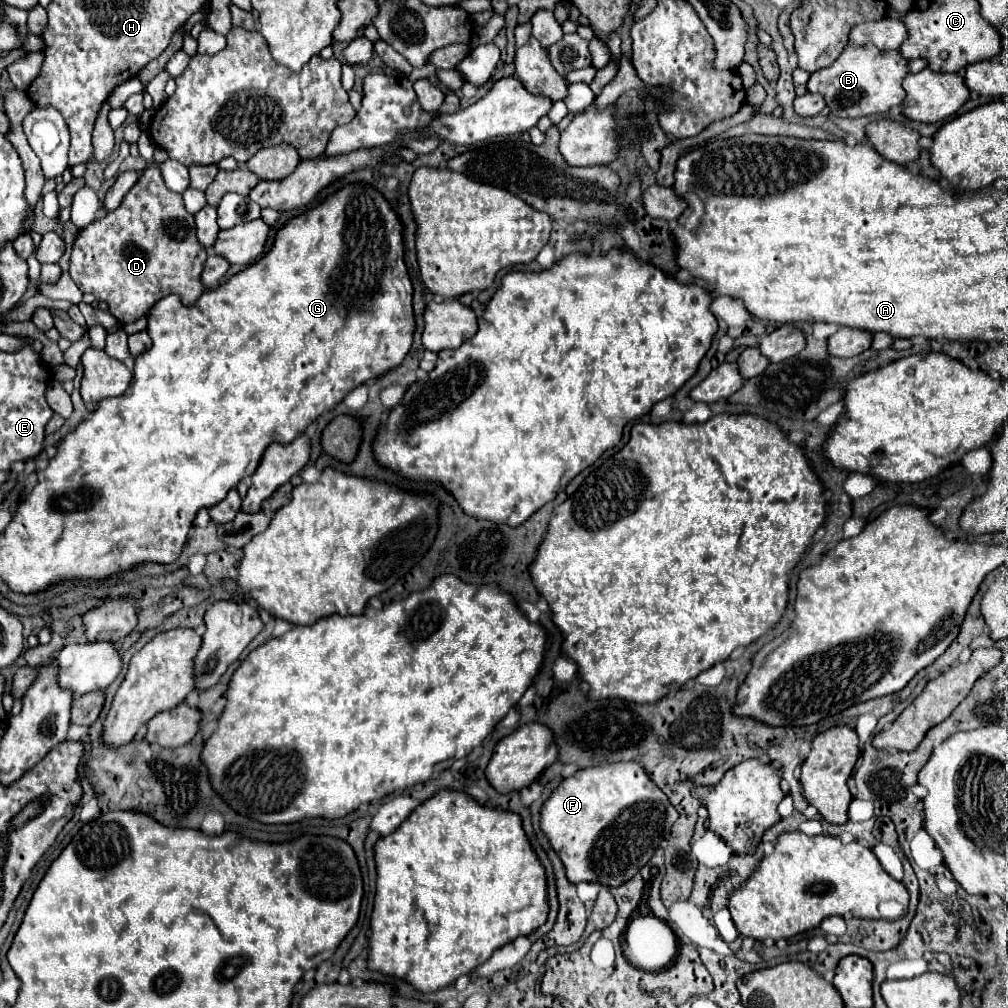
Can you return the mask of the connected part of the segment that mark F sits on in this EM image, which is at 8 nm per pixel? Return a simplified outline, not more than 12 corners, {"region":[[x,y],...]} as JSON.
{"region":[[639,763],[579,769],[541,831],[571,883],[619,887],[675,807]]}

